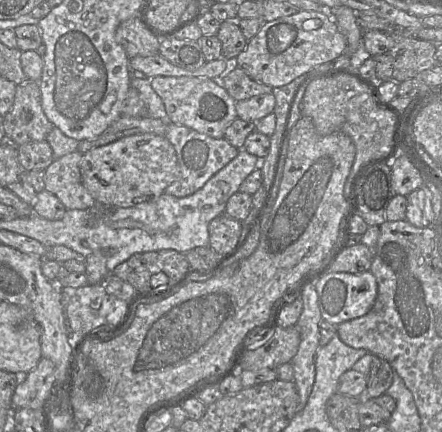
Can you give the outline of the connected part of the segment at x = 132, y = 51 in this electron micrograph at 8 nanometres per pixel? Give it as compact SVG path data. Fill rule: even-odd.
M136 16L122 22L117 27L115 40L124 48L129 59L159 54L161 39L141 23Z

